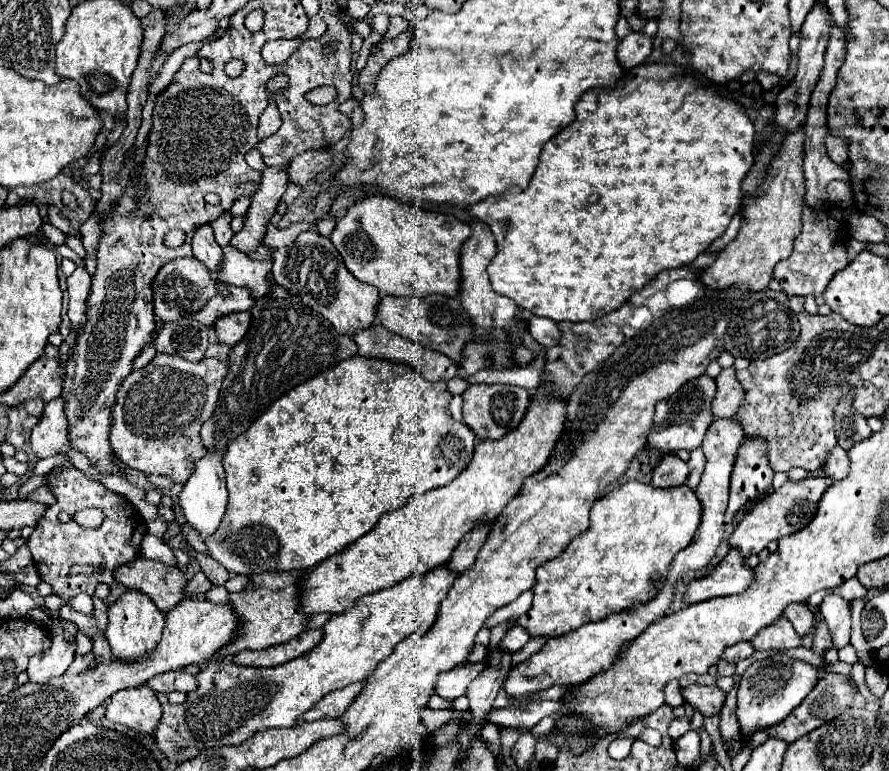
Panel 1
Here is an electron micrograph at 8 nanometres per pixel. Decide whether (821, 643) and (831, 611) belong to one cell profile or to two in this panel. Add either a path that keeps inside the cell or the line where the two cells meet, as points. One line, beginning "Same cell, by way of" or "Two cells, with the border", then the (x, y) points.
Two cells, with the border (823, 619), (826, 620), (829, 626), (830, 634), (832, 634), (833, 645)

